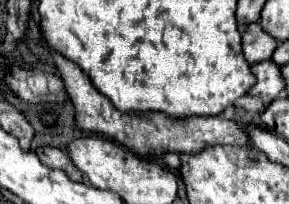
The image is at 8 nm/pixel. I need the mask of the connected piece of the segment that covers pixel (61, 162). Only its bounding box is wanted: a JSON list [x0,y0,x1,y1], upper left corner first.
[36,146,84,180]

